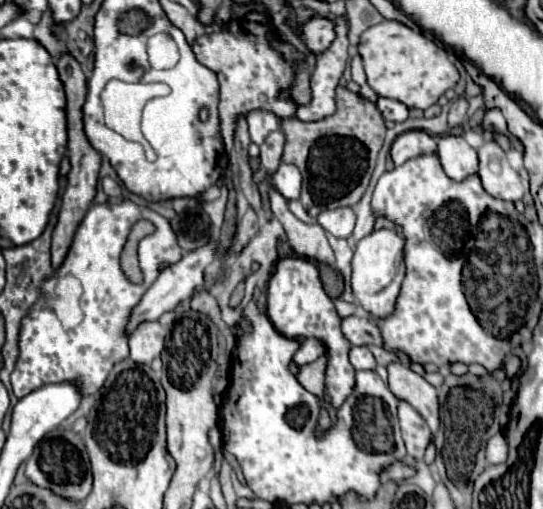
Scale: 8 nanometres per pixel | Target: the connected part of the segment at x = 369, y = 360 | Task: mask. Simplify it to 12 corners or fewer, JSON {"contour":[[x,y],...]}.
{"contour":[[366,346],[350,350],[356,370],[374,370],[376,358]]}

